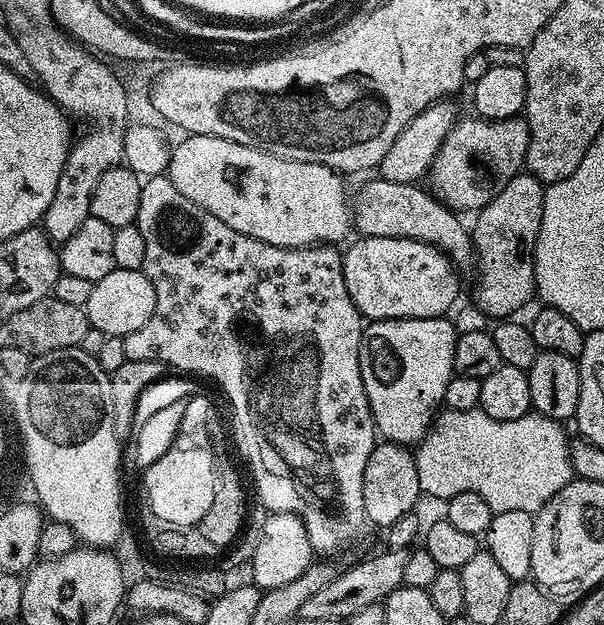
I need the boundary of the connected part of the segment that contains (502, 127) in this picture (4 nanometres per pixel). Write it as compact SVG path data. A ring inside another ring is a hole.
M516 116L501 120L470 117L456 122L429 171L431 193L456 212L482 210L497 192L501 192L501 188L505 188L505 184L509 184L509 180L513 180L513 176L520 174L529 152L531 133L526 117Z

